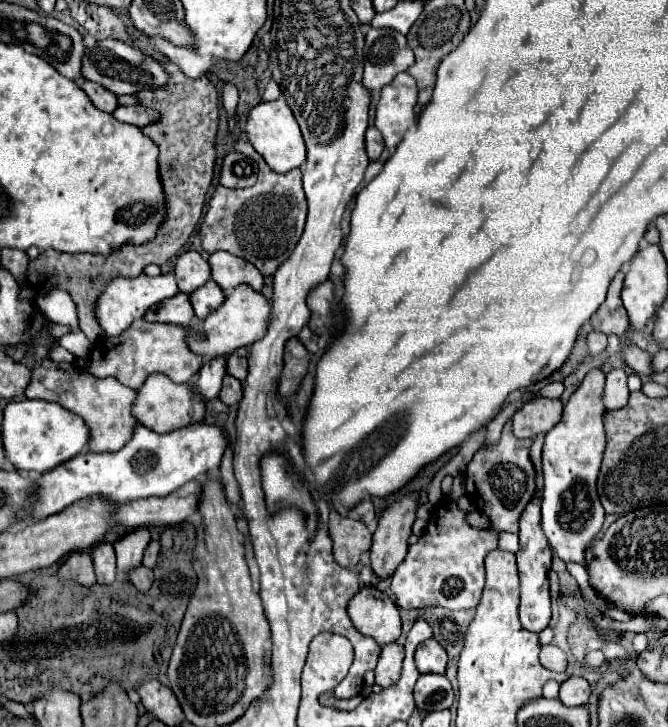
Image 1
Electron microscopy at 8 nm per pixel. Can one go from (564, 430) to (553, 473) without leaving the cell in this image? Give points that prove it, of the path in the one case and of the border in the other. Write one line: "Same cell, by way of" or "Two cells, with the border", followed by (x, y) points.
Same cell, by way of (545, 461)

